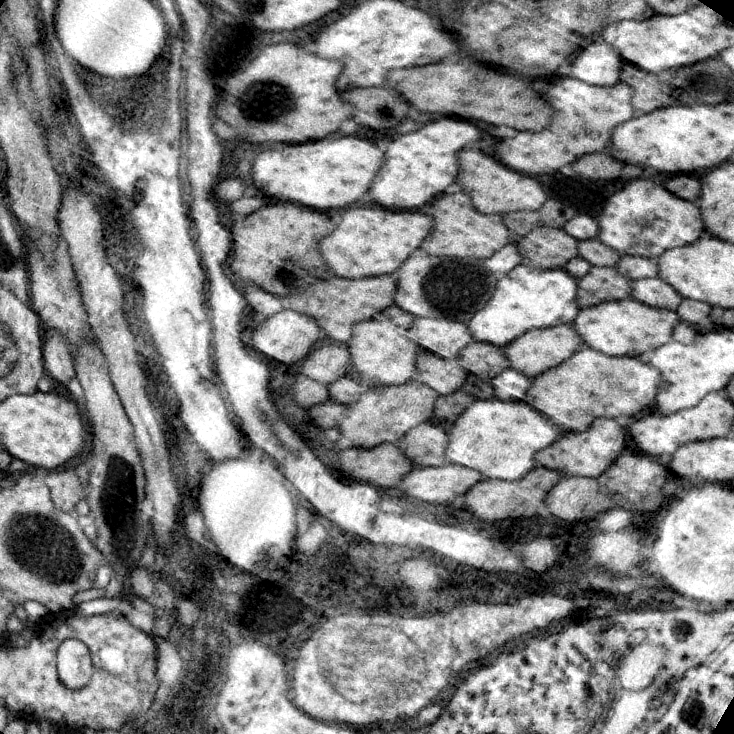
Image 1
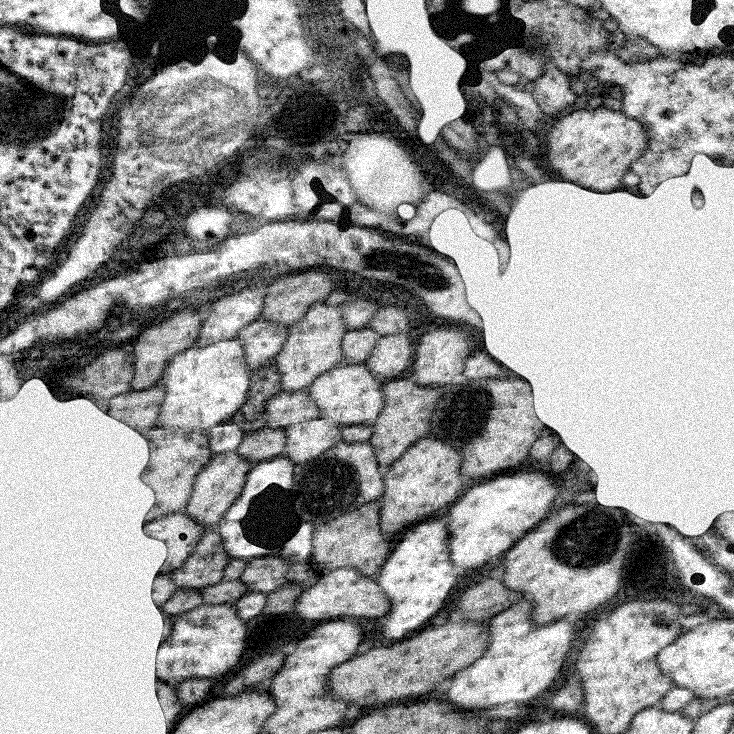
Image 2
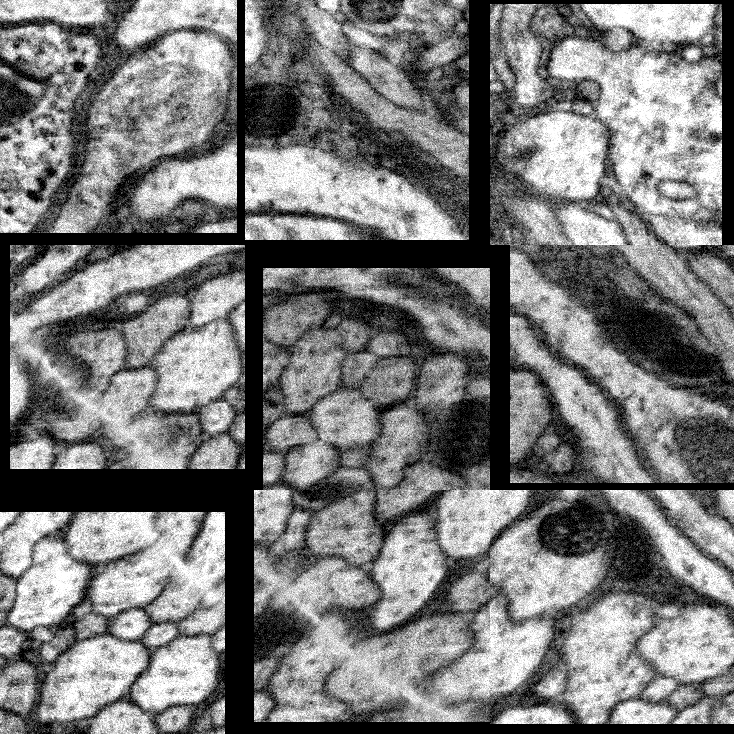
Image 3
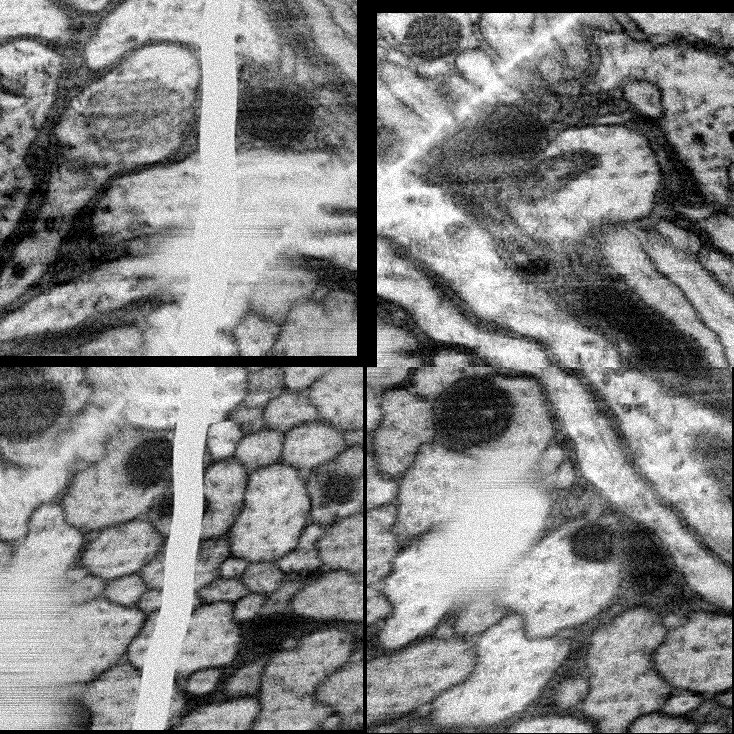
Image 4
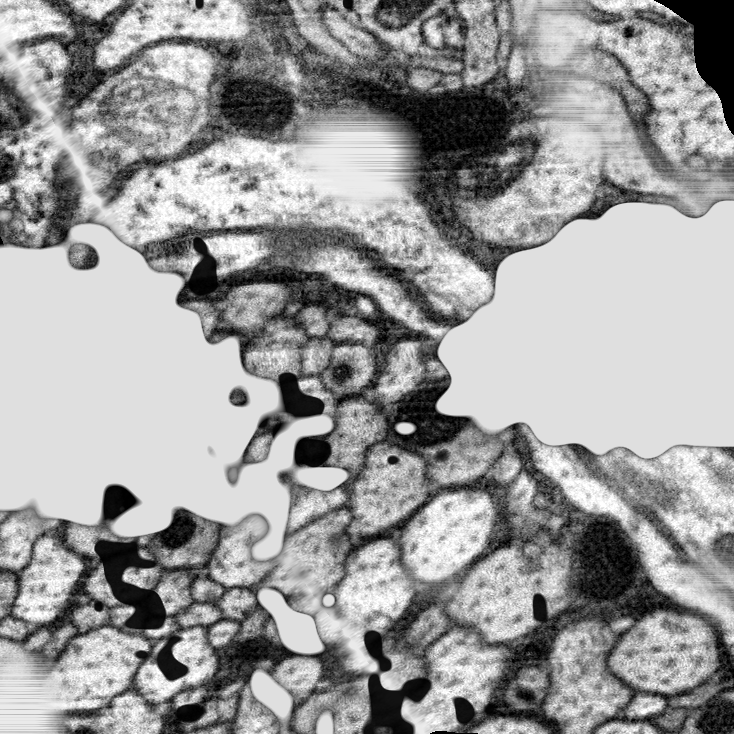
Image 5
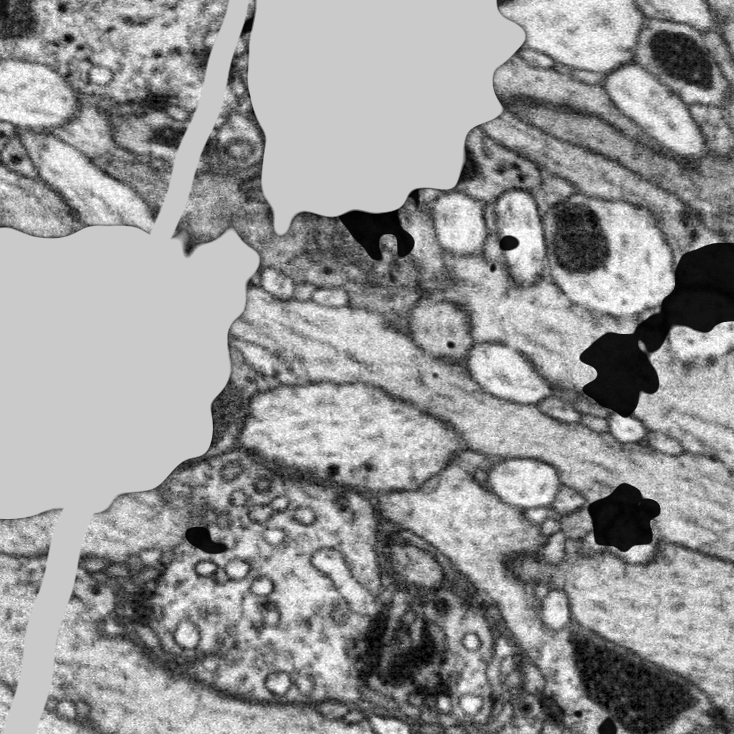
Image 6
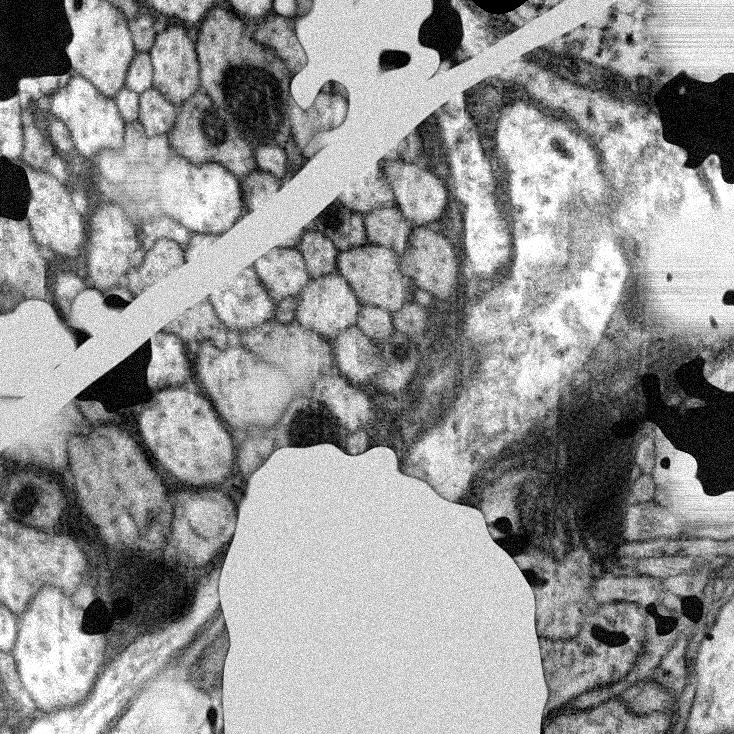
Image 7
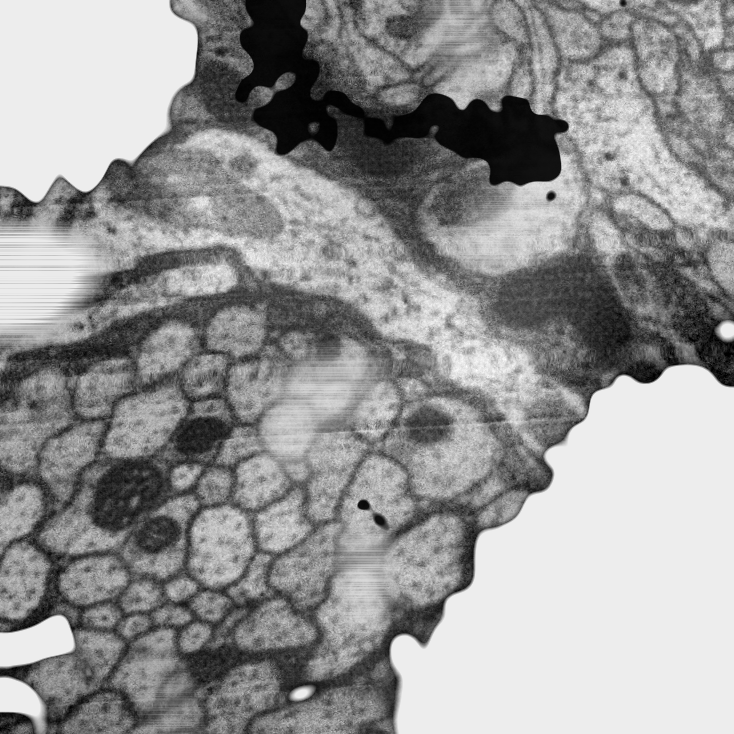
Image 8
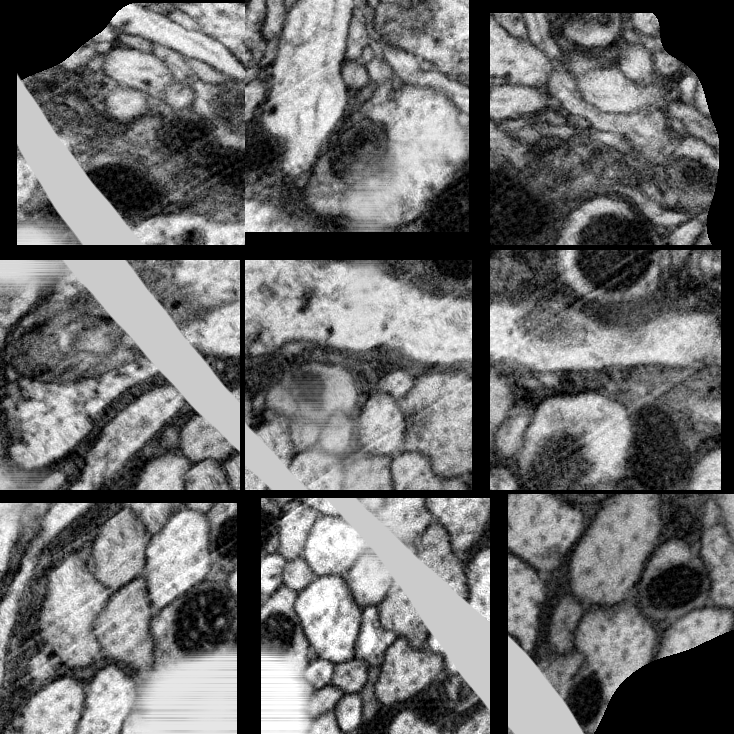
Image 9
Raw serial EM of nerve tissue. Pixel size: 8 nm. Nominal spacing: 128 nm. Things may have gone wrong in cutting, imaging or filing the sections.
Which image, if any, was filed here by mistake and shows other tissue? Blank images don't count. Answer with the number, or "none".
6

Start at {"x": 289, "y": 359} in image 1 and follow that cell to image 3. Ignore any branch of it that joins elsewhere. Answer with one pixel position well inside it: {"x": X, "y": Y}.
{"x": 440, "y": 383}

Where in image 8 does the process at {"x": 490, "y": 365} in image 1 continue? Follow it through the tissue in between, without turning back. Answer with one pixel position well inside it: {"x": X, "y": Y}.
{"x": 215, "y": 486}

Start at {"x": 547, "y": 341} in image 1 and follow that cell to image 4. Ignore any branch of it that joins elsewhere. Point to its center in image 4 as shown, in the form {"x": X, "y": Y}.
{"x": 208, "y": 514}

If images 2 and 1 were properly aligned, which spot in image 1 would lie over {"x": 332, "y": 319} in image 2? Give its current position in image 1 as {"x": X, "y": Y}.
{"x": 371, "y": 426}

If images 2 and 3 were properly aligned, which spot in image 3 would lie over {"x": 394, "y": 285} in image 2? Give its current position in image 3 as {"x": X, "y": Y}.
{"x": 405, "y": 302}

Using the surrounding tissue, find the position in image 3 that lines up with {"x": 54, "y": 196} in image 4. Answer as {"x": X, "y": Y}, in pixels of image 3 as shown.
{"x": 73, "y": 184}

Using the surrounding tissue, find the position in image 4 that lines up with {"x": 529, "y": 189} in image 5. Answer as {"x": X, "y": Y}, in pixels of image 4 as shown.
{"x": 570, "y": 205}

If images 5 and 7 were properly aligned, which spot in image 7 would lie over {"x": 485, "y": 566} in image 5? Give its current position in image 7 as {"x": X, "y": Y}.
{"x": 158, "y": 484}

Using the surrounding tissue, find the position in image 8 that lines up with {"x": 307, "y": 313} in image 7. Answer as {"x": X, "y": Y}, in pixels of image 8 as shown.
{"x": 308, "y": 442}

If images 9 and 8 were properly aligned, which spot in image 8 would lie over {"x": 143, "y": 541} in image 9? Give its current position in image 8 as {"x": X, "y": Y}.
{"x": 112, "y": 399}

